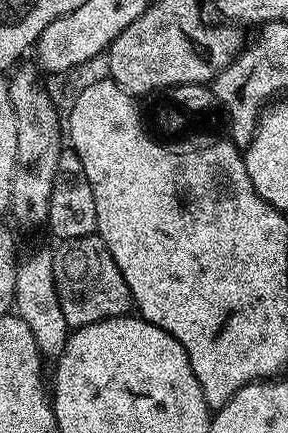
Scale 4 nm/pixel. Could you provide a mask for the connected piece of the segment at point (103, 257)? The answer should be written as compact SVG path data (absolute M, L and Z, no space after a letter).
M97 234L67 238L58 246L61 247L53 250L55 292L59 292L63 320L67 320L71 328L119 318L134 309L131 288L127 288L127 280L123 280L119 264L115 264L107 244Z

